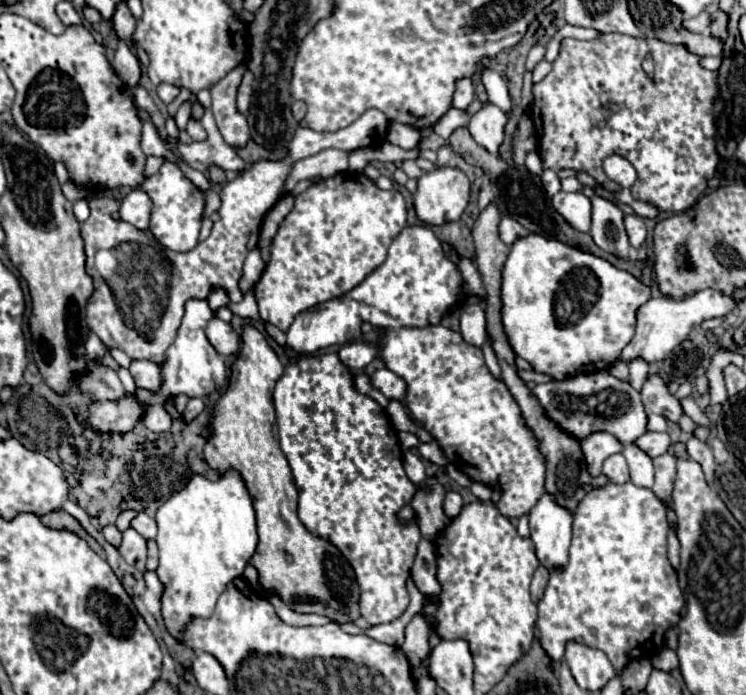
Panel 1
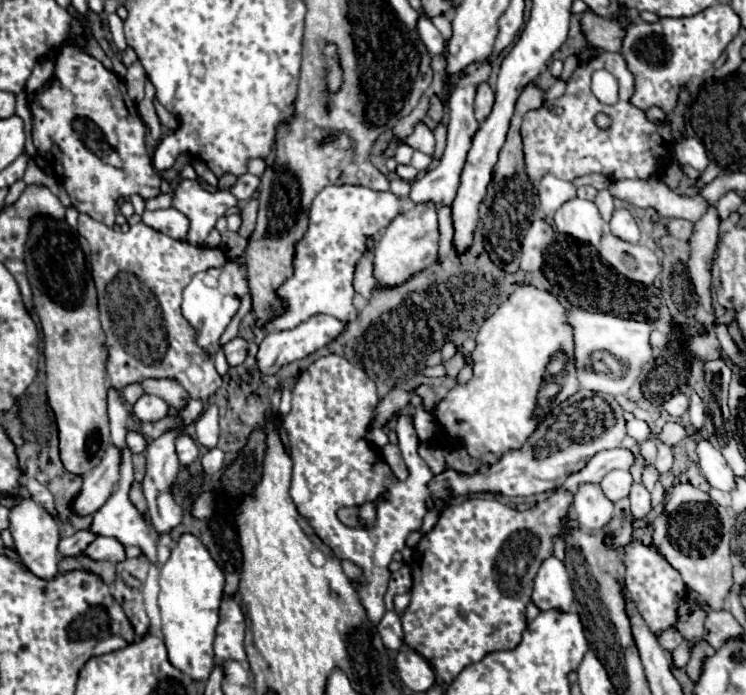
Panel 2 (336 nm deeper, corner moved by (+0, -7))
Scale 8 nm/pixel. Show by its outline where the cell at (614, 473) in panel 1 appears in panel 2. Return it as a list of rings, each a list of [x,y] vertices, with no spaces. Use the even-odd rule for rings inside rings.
[[[610,471],[610,473],[602,479],[602,483],[600,483],[604,495],[606,495],[612,503],[628,497],[630,485],[632,485],[632,475],[630,475],[628,471]]]

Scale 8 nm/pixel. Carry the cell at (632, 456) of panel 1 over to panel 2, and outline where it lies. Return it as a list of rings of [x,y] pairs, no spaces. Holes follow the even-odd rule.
[[[634,483],[632,491],[630,491],[630,509],[632,509],[632,517],[642,521],[648,517],[650,513],[650,493],[644,489],[642,483]]]

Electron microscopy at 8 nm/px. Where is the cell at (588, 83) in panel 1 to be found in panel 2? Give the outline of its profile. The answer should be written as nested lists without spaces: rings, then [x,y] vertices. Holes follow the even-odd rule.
[[[602,51],[588,63],[582,63],[568,81],[566,93],[554,101],[562,113],[552,113],[552,105],[544,105],[538,111],[528,111],[522,123],[526,173],[530,181],[538,181],[544,175],[554,175],[558,179],[572,181],[588,173],[602,173],[612,181],[618,179],[646,179],[656,173],[656,159],[668,157],[672,151],[670,129],[666,125],[656,127],[646,119],[644,111],[630,103],[634,93],[634,77],[628,71],[620,53]],[[598,69],[608,69],[620,85],[620,101],[616,105],[600,103],[590,91],[590,77]],[[596,113],[608,113],[612,117],[612,127],[602,131],[594,123]]]

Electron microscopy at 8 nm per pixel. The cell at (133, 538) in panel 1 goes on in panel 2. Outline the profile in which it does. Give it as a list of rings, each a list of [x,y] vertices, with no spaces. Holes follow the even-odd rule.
[[[96,537],[80,555],[90,557],[94,561],[112,561],[112,563],[126,559],[124,545],[112,537]]]

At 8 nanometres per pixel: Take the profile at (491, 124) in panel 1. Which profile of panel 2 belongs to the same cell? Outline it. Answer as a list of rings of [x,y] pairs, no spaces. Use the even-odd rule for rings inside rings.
[[[480,83],[480,87],[476,87],[476,97],[474,97],[474,115],[478,119],[478,123],[482,123],[494,105],[494,91],[490,89],[488,83]]]

